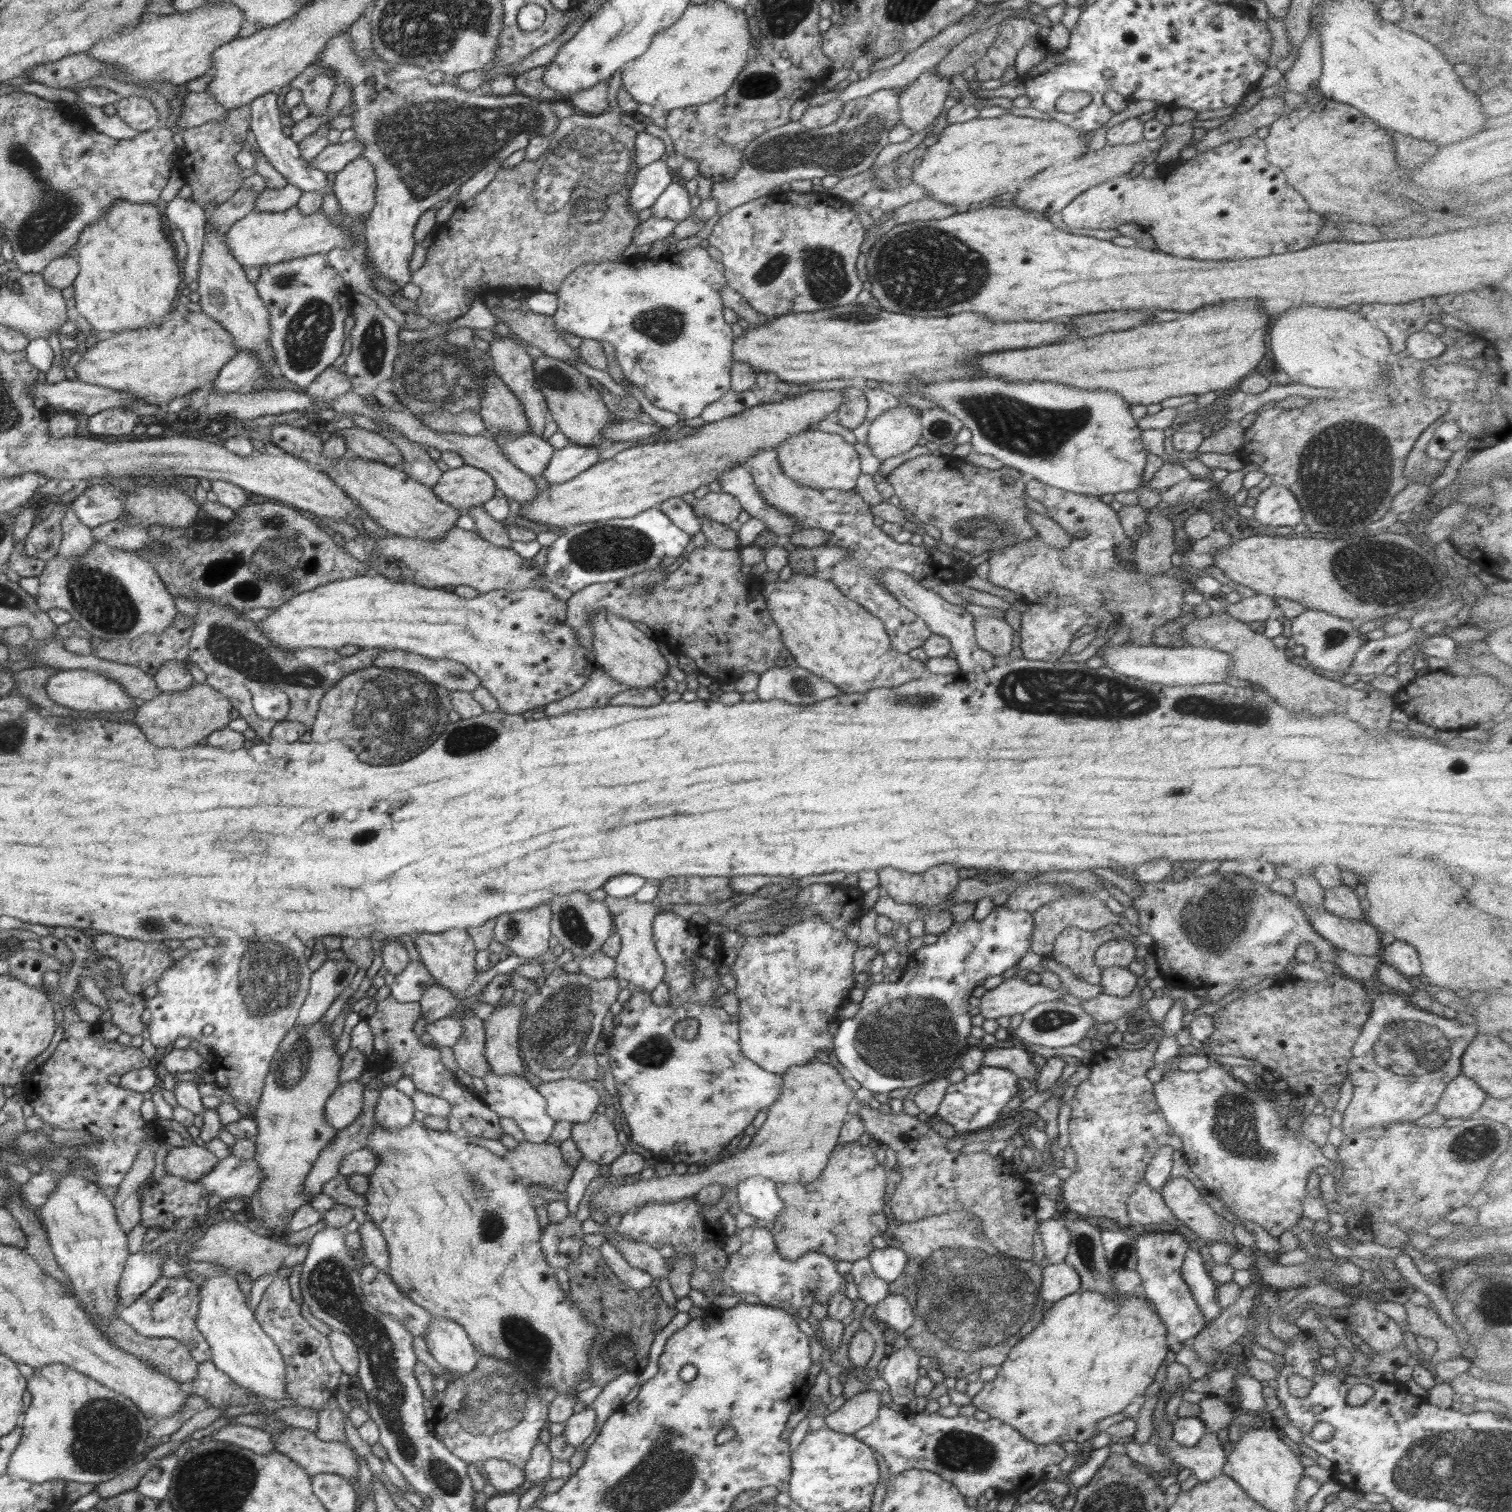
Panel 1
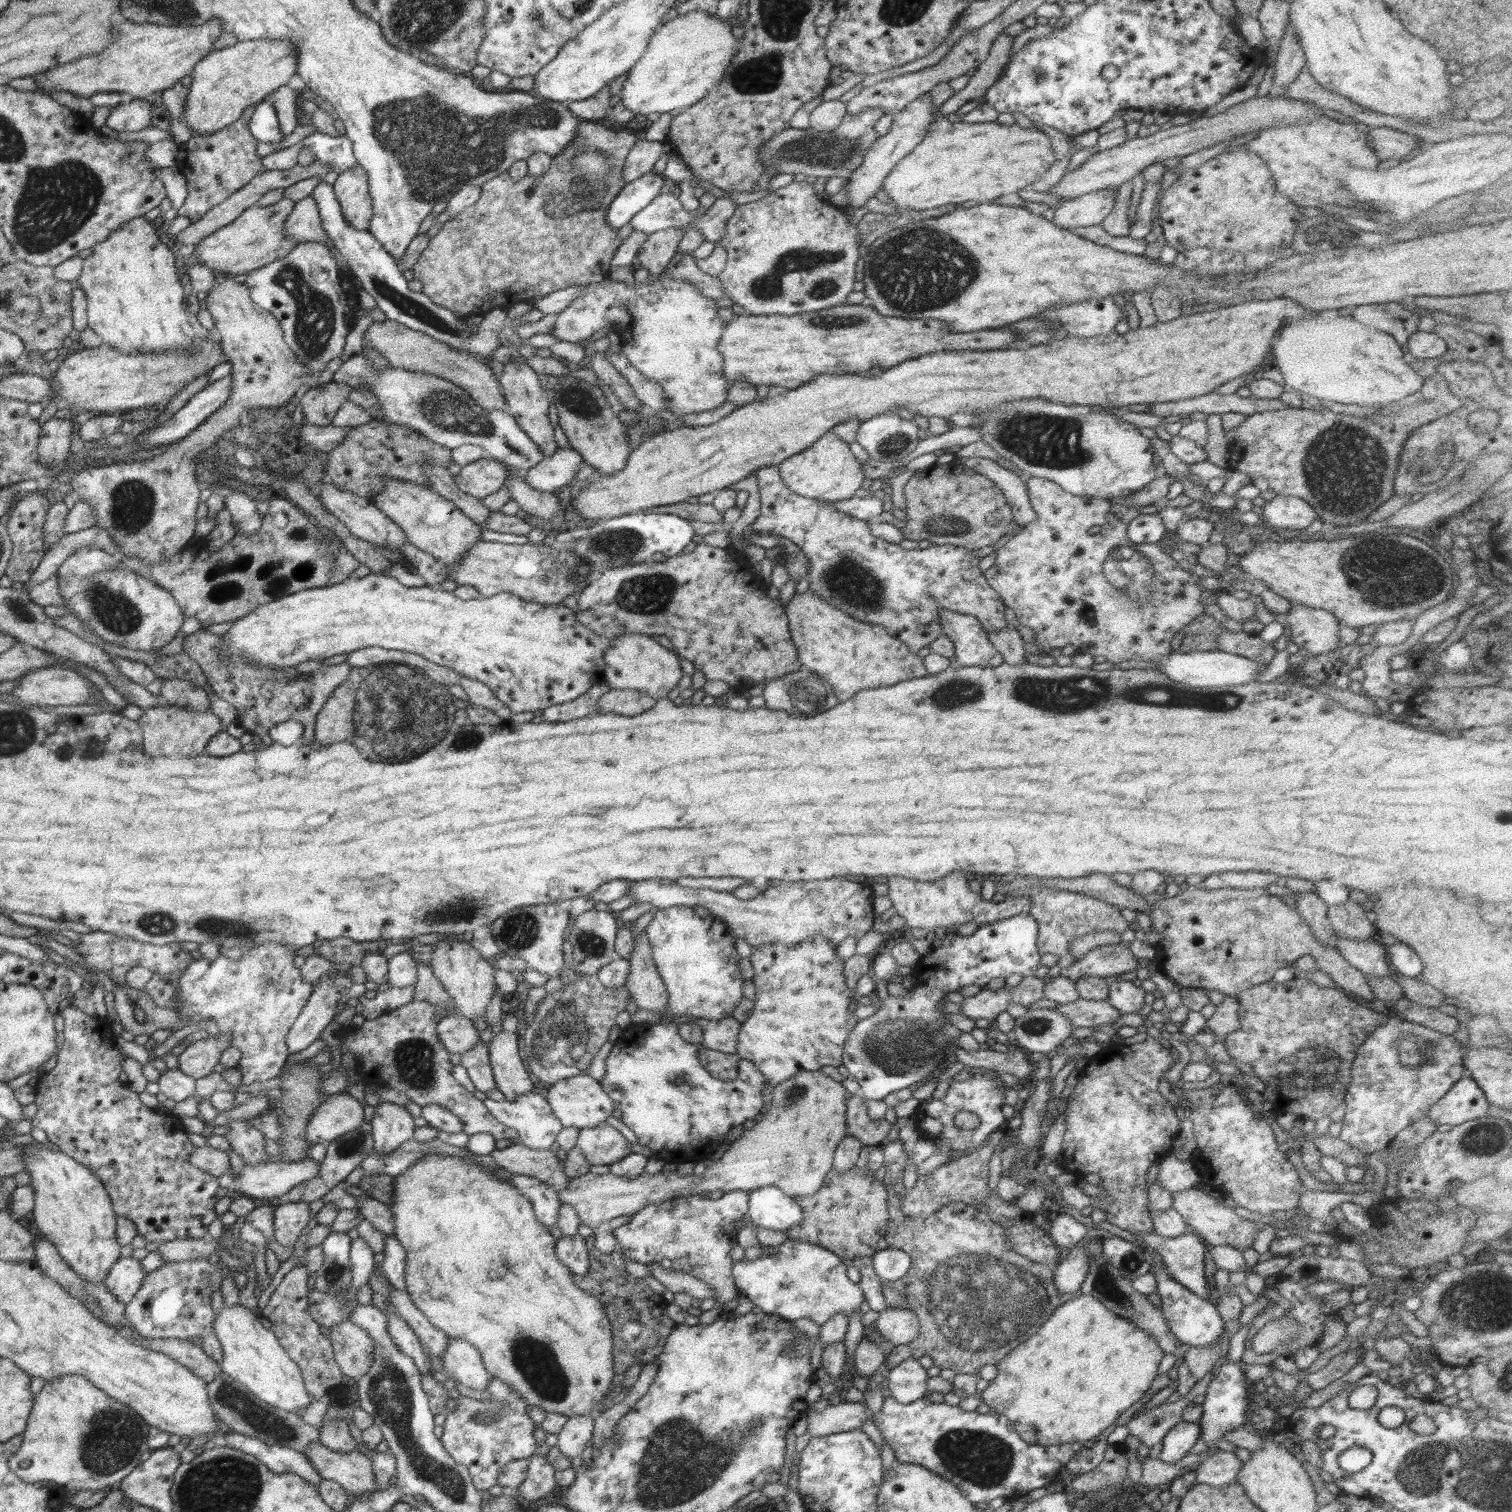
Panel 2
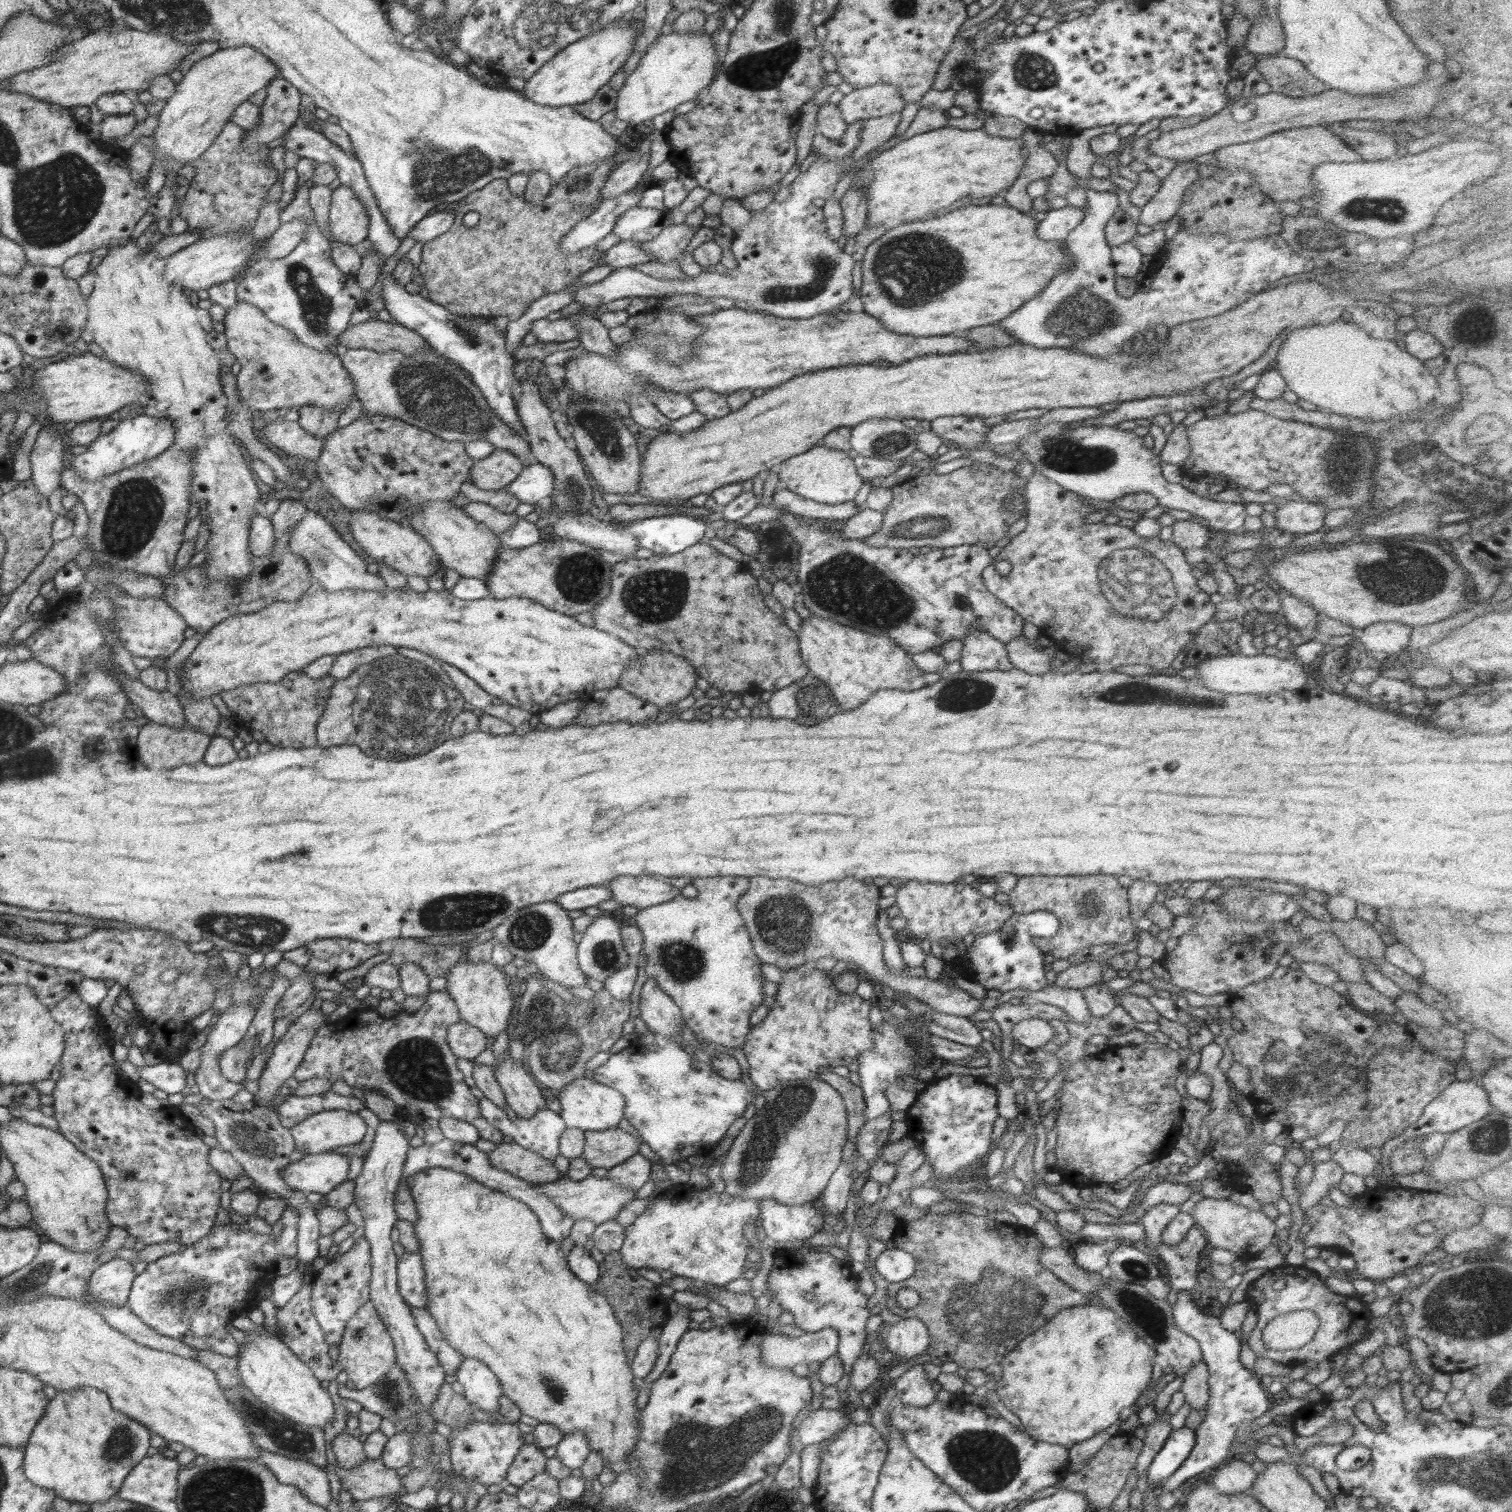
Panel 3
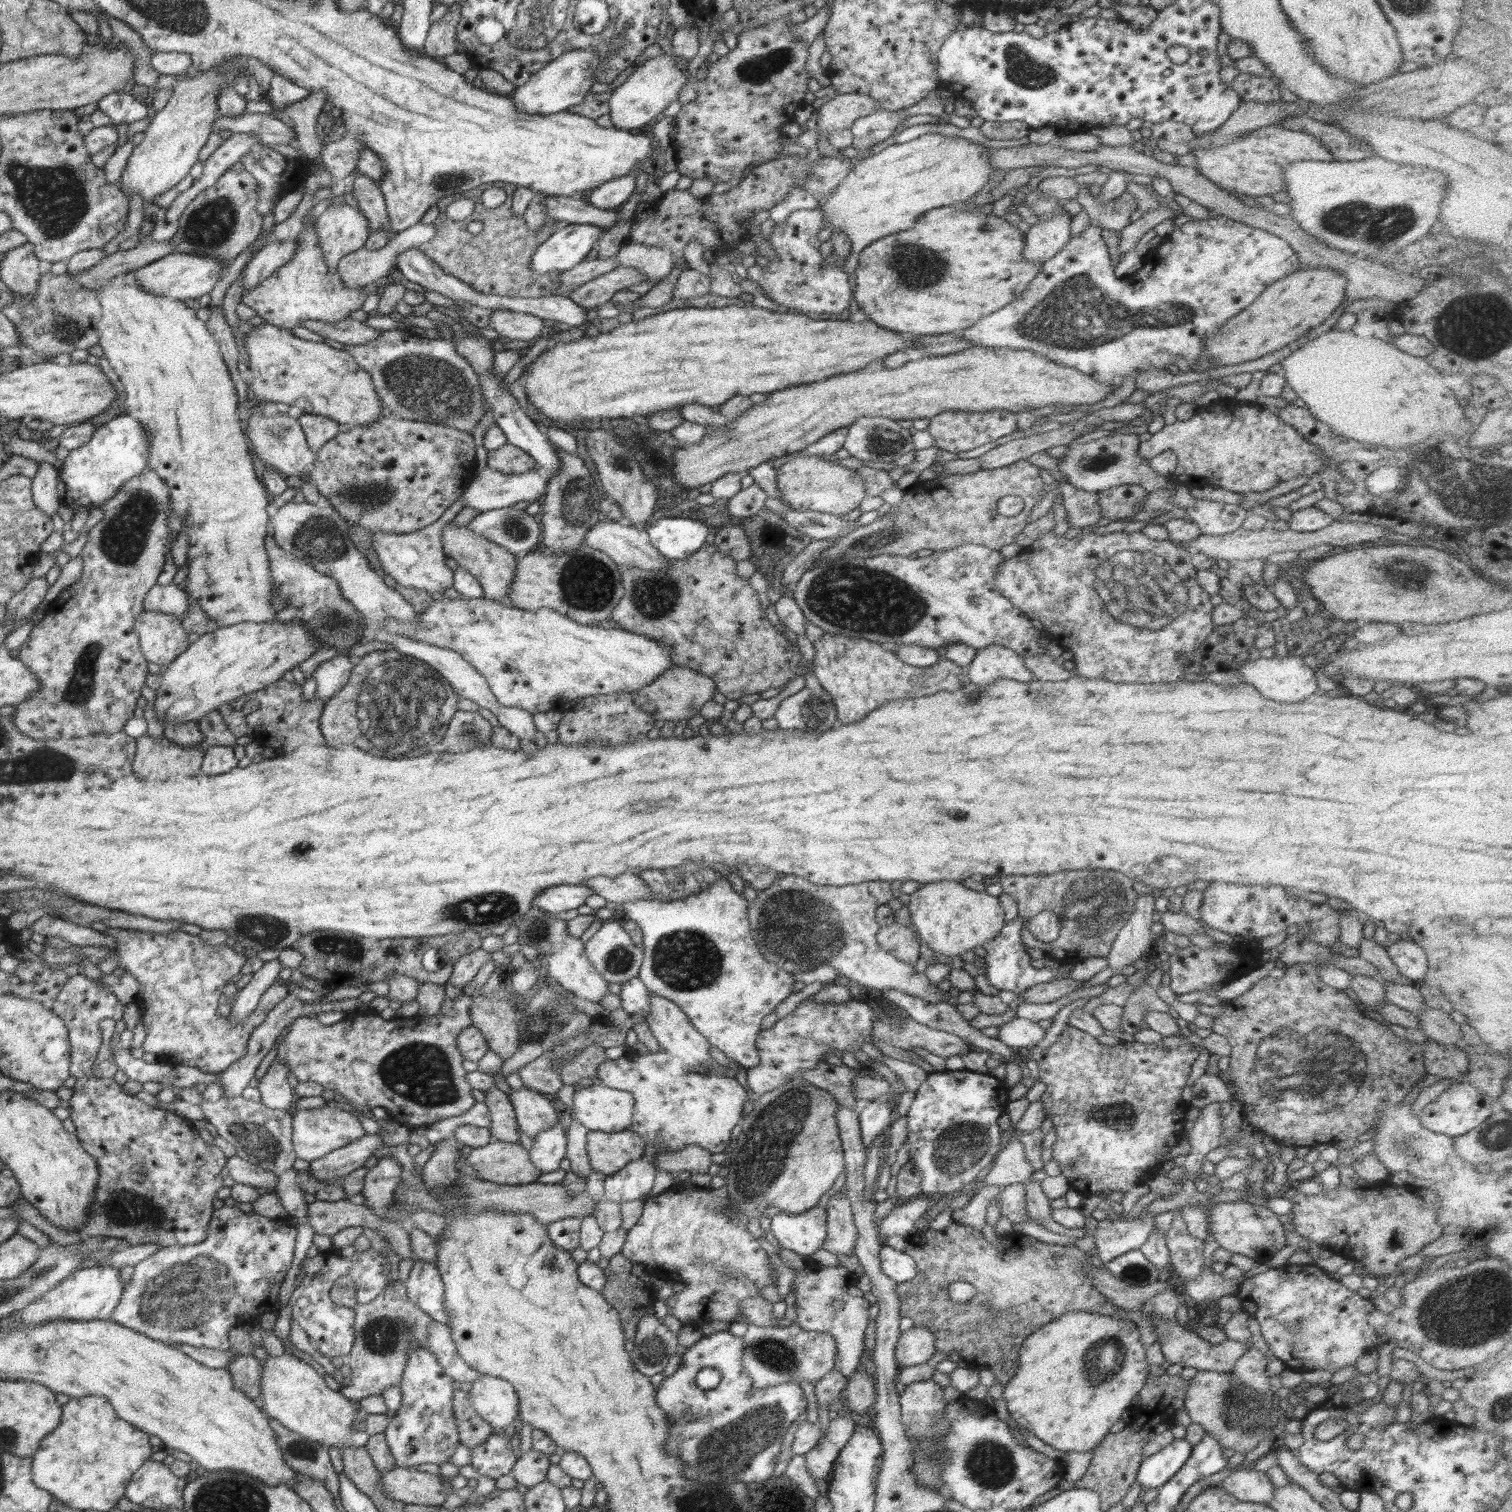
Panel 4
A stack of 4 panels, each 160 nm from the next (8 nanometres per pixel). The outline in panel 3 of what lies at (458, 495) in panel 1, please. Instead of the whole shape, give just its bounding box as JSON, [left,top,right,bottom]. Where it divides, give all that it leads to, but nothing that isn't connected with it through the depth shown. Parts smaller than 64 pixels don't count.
[469,449,524,491]

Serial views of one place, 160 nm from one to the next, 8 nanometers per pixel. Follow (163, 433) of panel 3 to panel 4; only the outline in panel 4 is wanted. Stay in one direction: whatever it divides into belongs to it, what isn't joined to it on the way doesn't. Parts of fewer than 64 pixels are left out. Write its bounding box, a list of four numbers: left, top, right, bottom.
[58,415,149,508]

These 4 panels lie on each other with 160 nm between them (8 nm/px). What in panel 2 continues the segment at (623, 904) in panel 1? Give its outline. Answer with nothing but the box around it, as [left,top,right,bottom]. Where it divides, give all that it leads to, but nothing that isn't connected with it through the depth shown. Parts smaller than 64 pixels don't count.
[625,931,668,1017]

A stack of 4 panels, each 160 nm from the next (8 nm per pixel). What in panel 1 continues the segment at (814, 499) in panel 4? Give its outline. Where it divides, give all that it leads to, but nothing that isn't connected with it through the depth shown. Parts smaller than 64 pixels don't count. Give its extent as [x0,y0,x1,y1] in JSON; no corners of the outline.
[776,428,860,490]

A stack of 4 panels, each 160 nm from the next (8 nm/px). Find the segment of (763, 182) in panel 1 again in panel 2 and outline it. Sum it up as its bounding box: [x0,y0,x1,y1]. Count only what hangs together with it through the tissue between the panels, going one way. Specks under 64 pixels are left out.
[680,108,884,243]

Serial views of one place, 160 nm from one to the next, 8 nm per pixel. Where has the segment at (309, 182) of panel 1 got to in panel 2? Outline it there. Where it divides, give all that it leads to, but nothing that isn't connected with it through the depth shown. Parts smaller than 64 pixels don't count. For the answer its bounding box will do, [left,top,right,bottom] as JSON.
[249,101,507,375]

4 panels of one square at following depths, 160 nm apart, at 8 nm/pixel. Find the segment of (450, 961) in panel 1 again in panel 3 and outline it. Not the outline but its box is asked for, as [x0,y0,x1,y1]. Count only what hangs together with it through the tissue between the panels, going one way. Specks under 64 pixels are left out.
[445,956,517,1040]

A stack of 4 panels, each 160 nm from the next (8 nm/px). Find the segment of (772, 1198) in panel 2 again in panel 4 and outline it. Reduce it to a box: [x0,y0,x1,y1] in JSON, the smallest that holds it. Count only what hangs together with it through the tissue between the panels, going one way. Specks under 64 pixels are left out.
[770,1207,827,1257]

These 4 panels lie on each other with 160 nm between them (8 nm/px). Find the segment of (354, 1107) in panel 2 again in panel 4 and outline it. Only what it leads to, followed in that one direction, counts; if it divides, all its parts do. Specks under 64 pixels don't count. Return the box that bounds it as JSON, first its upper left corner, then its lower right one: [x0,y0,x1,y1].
[293,1104,365,1161]

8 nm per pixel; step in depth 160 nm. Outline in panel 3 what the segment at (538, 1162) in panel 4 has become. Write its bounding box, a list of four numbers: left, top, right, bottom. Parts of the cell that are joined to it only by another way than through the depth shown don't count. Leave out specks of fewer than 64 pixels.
[479,1097,566,1162]

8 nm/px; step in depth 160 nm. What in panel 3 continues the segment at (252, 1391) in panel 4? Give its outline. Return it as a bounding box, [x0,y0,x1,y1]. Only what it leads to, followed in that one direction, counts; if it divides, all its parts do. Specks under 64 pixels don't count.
[197,1349,243,1389]

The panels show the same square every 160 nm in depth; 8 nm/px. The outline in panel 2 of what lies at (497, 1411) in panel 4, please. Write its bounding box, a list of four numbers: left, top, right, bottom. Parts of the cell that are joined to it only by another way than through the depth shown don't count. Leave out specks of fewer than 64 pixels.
[441,1338,493,1391]

